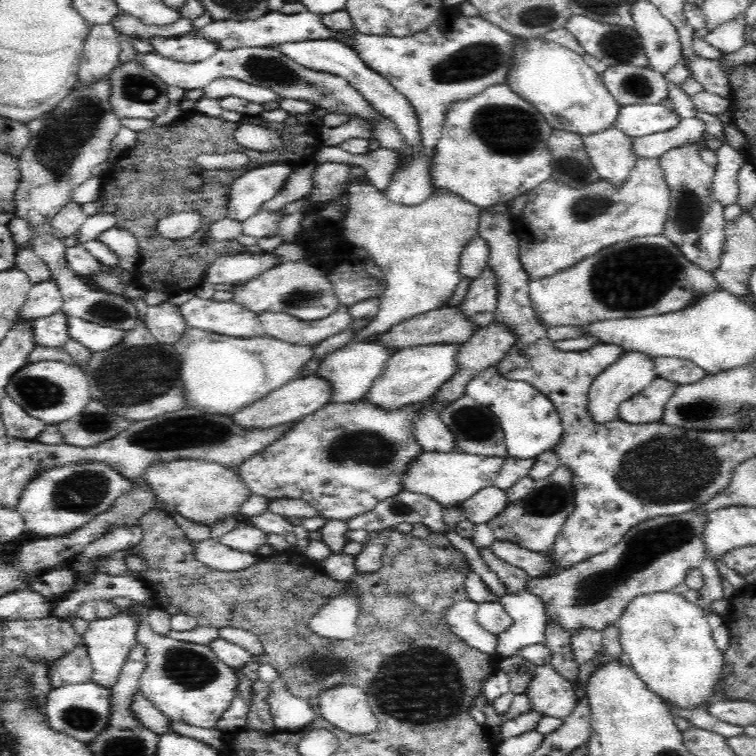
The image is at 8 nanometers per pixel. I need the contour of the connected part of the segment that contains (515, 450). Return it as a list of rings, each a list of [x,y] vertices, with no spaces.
[[[490,367],[474,378],[468,386],[468,395],[492,411],[502,427],[510,458],[535,460],[560,444],[563,428],[560,417],[548,398],[531,384],[520,380],[508,380]]]

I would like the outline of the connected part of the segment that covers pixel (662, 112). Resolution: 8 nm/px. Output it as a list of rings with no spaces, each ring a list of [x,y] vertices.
[[[632,104],[621,106],[617,128],[632,139],[646,139],[668,132],[680,124],[682,118],[674,107],[662,104]]]

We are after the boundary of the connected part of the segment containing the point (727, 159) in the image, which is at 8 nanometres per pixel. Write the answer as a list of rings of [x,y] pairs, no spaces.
[[[722,146],[717,153],[718,168],[714,176],[714,194],[718,202],[724,207],[734,206],[740,198],[740,185],[738,184],[738,174],[742,172],[742,166],[748,158],[744,153]]]

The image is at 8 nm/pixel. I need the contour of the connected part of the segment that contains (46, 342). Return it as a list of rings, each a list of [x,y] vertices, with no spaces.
[[[64,312],[36,320],[32,324],[31,333],[35,348],[64,348],[70,340],[65,327]]]

